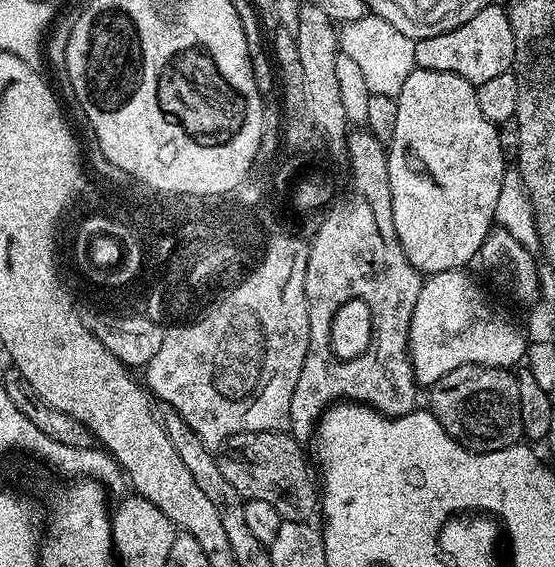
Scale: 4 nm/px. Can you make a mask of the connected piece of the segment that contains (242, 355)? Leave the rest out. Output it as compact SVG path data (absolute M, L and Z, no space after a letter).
M292 237L275 242L275 246L271 246L267 266L263 266L263 270L259 270L243 290L235 290L235 294L223 302L223 310L219 310L219 314L211 314L195 329L173 326L164 329L161 348L157 348L153 360L145 364L146 389L179 414L208 448L221 445L223 438L230 434L283 432L289 427L289 403L293 401L293 388L297 388L297 376L301 376L309 348L309 312L305 300L308 243L298 241Z

